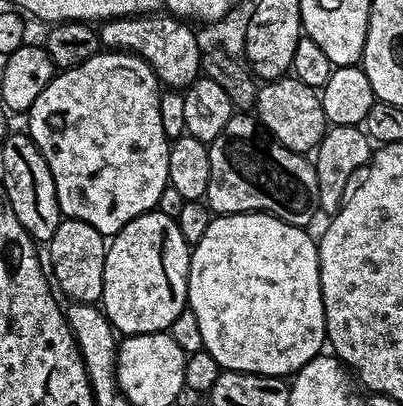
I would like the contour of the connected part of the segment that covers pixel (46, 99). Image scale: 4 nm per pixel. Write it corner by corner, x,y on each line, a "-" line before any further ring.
108,49
99,50
96,55
91,56
89,60
83,61
75,68
67,68
55,74
53,80
39,93
39,97
35,98
27,112
27,118
29,118
27,134
33,139
33,144
37,146
39,153
43,153
43,157
47,161
47,169
51,169
51,177
55,177
55,193
61,206
62,216
87,221
87,225
94,227
99,234
112,237
123,229
123,225
135,221
135,217
156,208
163,189
170,186
168,155
171,140
164,135
163,131
163,122
160,117
161,94
157,75
147,65
147,61
143,61
139,56
131,55
127,51
110,51

